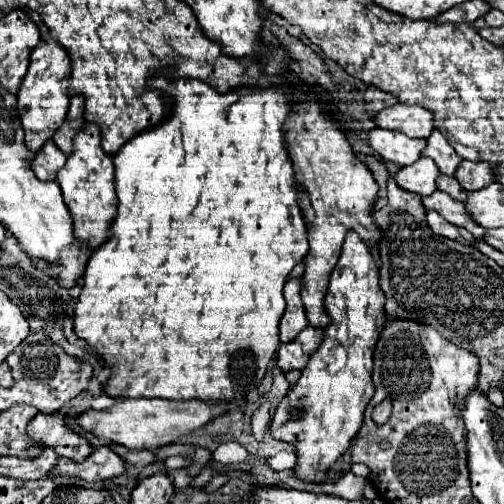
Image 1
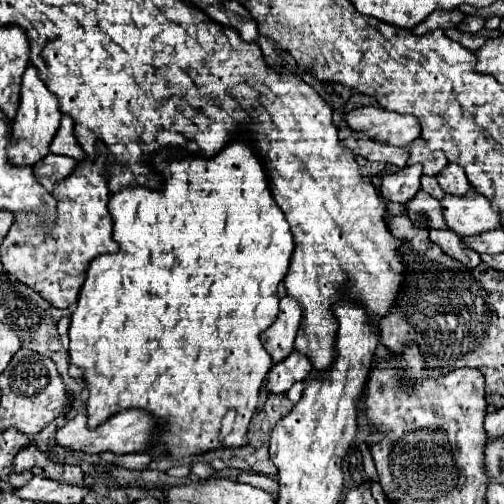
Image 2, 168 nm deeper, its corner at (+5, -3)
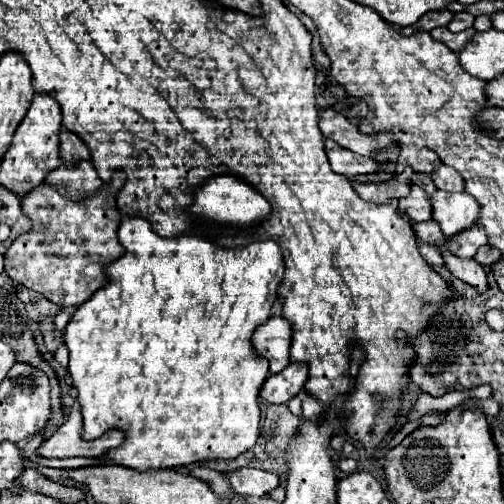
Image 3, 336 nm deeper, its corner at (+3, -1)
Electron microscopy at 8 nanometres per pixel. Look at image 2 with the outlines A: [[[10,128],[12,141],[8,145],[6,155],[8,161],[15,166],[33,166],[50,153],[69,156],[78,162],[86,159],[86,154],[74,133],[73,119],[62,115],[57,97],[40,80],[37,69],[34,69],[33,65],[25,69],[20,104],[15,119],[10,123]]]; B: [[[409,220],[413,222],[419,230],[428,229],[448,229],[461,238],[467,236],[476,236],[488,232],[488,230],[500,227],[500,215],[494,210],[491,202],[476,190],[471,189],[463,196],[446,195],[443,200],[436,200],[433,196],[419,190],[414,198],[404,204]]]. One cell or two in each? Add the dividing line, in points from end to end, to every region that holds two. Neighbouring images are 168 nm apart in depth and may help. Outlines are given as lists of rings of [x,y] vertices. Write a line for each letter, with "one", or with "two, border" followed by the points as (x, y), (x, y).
A: two, border (62, 115), (49, 145), (50, 152)
B: two, border (440, 200), (442, 218), (447, 228)

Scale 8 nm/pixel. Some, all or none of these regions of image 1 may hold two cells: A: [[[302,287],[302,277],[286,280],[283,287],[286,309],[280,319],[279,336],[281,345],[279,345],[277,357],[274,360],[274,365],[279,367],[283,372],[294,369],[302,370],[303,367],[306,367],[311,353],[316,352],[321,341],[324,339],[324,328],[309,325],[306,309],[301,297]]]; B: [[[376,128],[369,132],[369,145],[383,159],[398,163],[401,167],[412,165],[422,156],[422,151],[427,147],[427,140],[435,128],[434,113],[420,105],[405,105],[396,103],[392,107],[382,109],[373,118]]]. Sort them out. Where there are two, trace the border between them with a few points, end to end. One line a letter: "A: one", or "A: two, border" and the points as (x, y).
A: two, border (308, 323), (294, 338), (281, 342)
B: two, border (376, 126), (400, 130), (410, 137), (422, 137), (426, 140)

